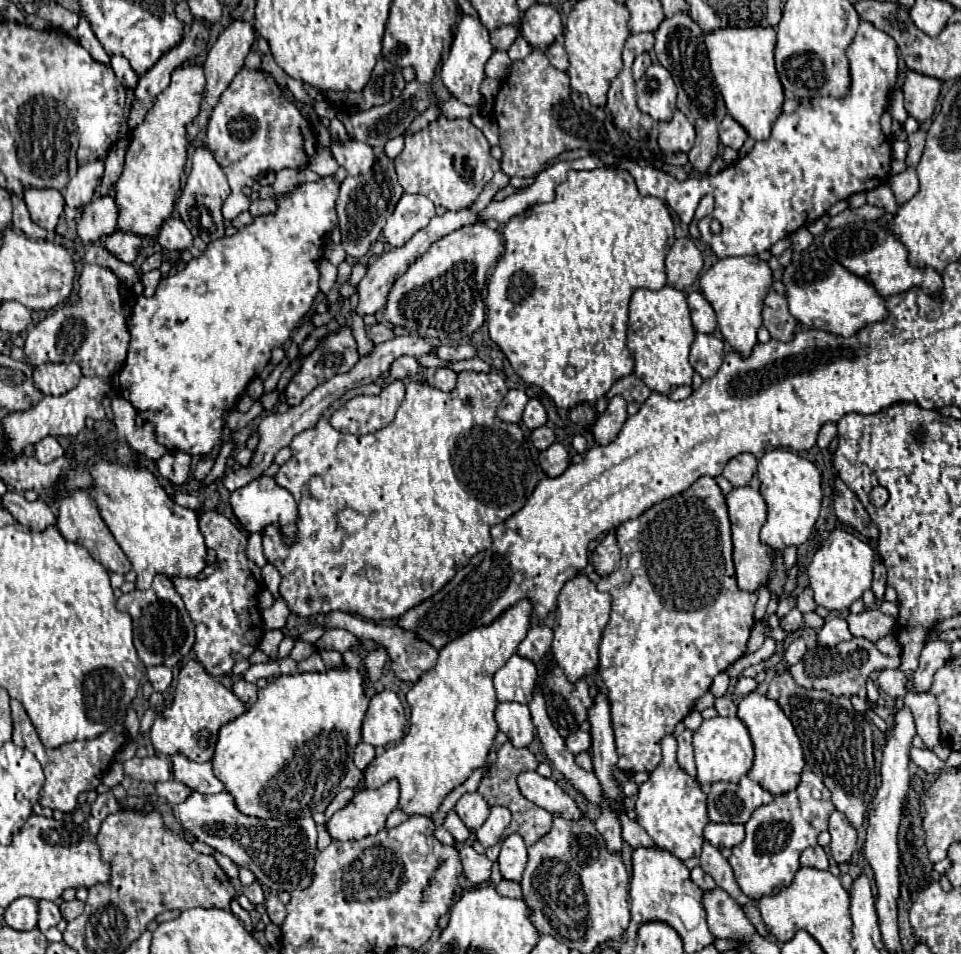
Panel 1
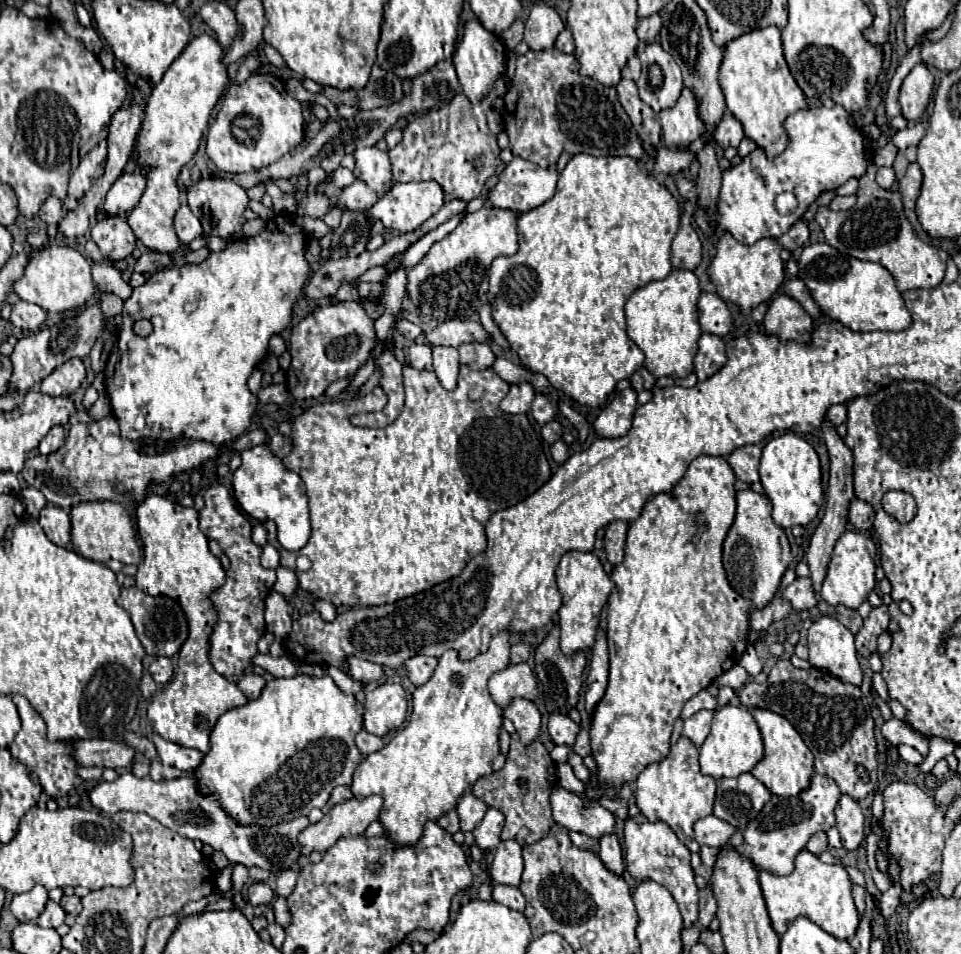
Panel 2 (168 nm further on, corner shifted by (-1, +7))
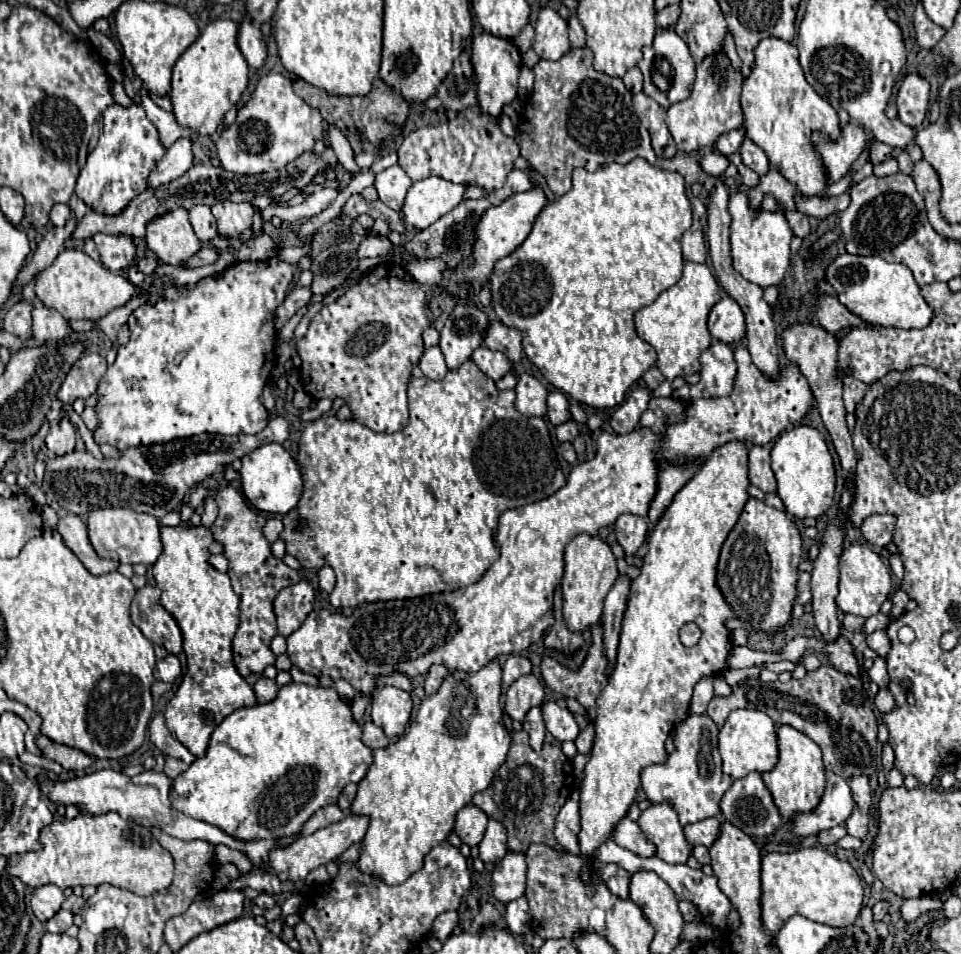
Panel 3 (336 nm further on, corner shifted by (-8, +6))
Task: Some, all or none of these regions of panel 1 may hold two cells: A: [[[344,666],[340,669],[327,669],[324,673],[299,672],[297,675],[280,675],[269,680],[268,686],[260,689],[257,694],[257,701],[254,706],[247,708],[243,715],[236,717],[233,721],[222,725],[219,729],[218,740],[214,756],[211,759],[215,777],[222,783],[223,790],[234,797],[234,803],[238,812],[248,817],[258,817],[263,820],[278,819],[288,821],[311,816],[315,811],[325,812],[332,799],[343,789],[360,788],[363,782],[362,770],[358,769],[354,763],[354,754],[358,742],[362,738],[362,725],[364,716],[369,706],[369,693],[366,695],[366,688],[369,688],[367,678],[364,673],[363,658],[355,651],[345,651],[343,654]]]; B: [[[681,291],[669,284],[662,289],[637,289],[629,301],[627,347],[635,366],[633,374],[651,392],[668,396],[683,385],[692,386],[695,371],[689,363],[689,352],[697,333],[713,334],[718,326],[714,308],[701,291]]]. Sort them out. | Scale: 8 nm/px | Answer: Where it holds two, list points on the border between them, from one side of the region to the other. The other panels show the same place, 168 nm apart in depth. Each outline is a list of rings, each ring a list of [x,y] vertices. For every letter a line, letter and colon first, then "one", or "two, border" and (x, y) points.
A: one
B: two, border (688, 291), (686, 299), (690, 320), (695, 332)

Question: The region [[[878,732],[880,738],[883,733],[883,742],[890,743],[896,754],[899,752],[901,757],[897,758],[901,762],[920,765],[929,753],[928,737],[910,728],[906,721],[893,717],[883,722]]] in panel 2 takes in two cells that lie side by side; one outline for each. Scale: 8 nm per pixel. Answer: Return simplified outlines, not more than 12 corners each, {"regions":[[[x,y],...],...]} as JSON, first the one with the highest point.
{"regions":[[[893,717],[878,732],[893,749],[906,744],[924,757],[929,753],[925,737],[906,721]],[[906,744],[895,747],[901,762],[920,765],[924,762],[918,750]]]}

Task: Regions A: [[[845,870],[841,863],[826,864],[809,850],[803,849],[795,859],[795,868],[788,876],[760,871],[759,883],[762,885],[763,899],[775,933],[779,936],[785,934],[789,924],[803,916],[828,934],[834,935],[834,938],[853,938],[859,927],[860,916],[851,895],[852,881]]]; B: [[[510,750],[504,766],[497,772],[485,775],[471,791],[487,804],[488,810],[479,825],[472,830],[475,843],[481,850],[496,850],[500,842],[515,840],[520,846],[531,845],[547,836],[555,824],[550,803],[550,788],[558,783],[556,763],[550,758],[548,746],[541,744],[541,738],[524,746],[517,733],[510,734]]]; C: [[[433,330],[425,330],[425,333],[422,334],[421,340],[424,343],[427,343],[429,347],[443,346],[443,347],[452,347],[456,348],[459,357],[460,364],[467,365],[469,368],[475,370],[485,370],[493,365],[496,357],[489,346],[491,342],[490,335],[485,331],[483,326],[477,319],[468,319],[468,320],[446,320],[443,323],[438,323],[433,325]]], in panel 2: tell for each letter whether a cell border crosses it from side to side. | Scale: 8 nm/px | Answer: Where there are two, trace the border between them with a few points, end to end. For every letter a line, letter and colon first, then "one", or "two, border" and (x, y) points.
A: one
B: two, border (488, 807), (494, 807), (503, 814), (502, 840)
C: two, border (488, 343), (470, 341), (456, 348)

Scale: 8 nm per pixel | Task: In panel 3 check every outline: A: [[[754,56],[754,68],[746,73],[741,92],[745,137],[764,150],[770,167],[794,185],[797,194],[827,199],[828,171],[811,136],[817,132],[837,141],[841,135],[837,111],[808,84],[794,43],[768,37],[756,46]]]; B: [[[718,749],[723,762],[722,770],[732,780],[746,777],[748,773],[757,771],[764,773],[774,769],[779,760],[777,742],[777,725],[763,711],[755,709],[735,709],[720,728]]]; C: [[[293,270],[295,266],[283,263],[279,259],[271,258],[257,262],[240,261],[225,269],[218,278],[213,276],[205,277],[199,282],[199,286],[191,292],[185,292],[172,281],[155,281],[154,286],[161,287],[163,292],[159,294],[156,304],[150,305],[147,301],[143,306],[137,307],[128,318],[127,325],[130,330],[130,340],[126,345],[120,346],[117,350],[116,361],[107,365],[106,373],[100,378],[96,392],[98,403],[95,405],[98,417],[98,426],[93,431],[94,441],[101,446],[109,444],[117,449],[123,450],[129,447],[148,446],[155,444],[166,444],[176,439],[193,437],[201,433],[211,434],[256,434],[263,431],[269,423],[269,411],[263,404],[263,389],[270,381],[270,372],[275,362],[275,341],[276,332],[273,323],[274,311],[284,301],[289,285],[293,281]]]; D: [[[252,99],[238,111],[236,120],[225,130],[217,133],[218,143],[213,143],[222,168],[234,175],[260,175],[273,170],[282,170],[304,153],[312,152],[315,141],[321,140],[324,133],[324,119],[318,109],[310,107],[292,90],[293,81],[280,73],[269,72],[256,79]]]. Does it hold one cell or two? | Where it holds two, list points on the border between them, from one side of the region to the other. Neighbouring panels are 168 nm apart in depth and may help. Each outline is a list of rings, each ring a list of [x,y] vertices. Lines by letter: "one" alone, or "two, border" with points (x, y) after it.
A: one
B: one
C: one
D: one

